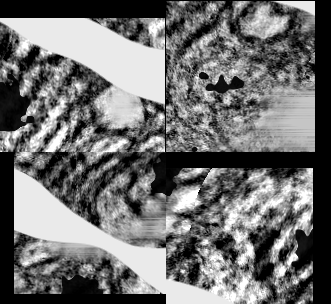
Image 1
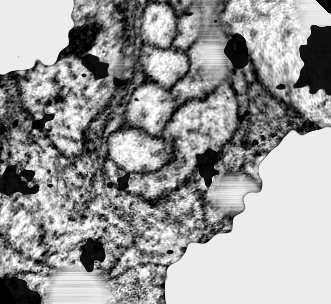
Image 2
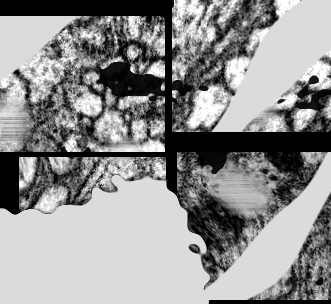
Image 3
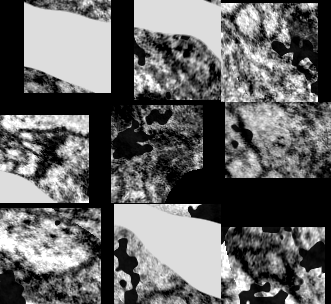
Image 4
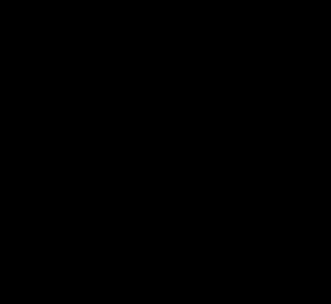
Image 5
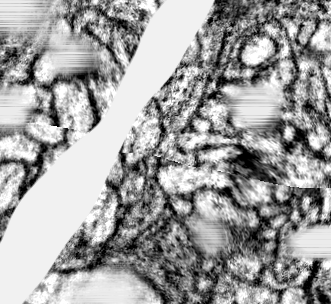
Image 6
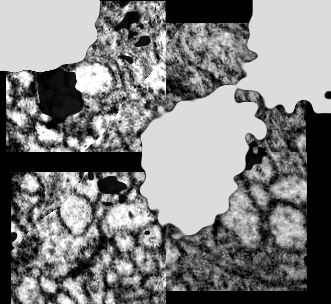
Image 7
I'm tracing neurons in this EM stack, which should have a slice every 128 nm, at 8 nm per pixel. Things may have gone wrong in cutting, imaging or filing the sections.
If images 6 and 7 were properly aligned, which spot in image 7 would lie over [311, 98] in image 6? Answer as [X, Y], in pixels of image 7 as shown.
[47, 135]

